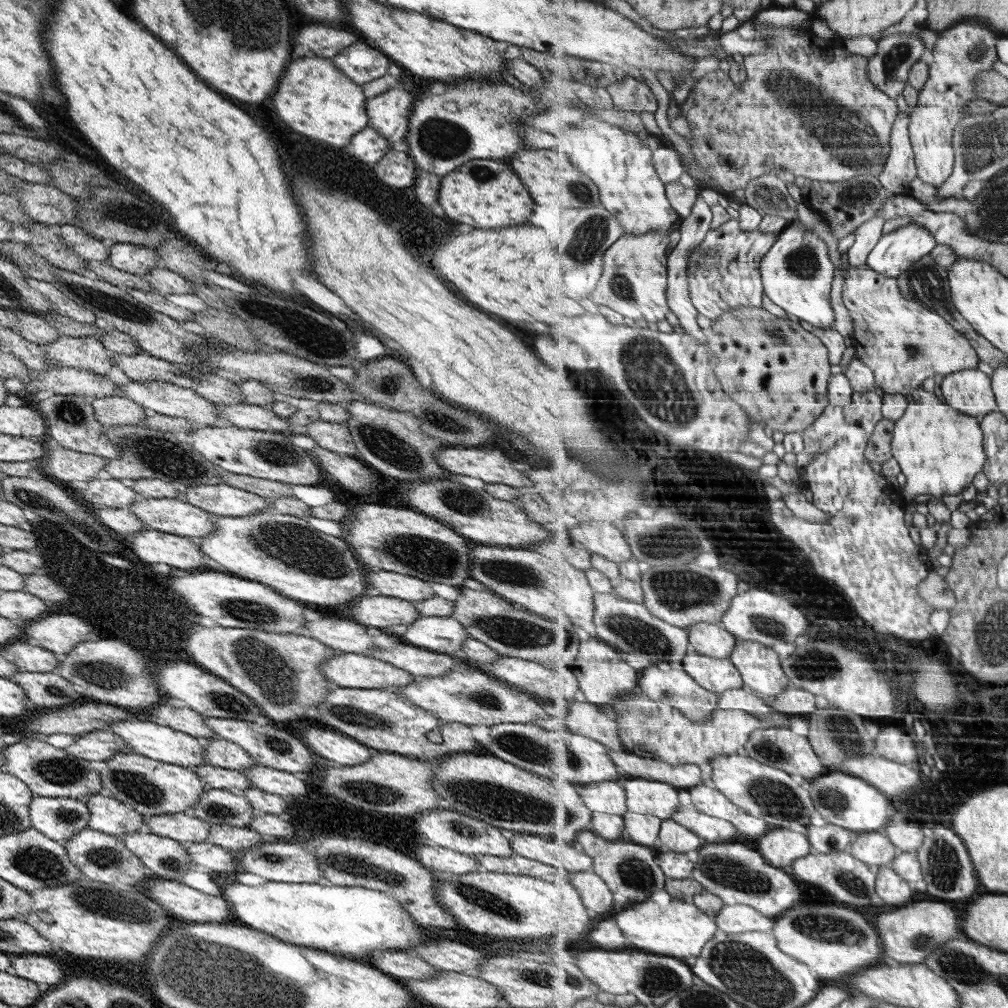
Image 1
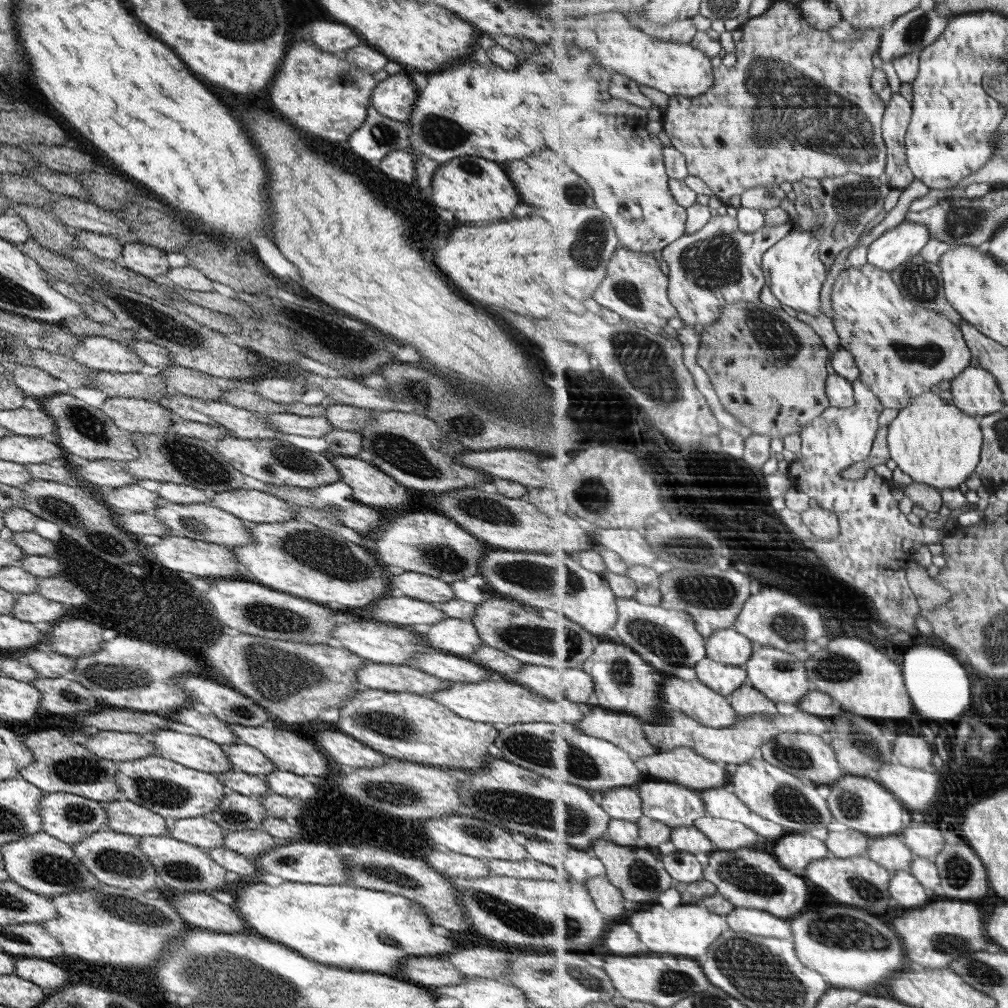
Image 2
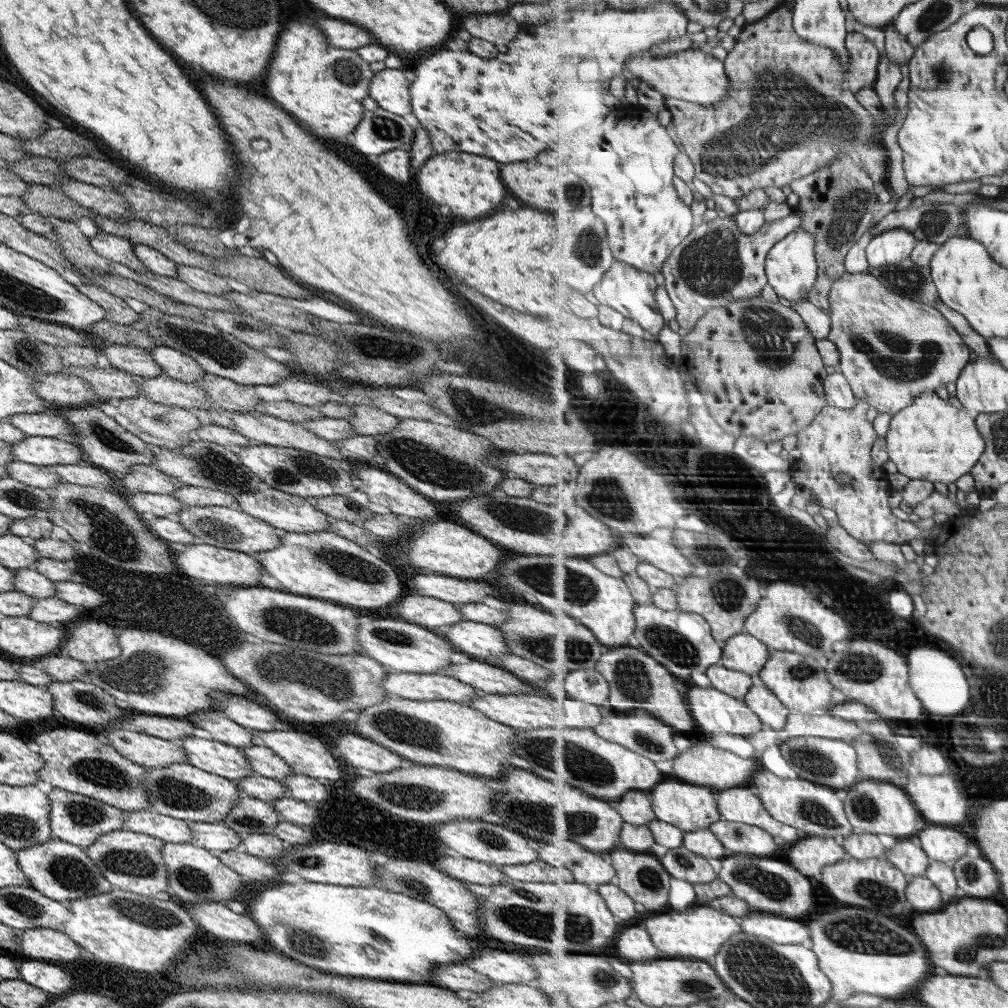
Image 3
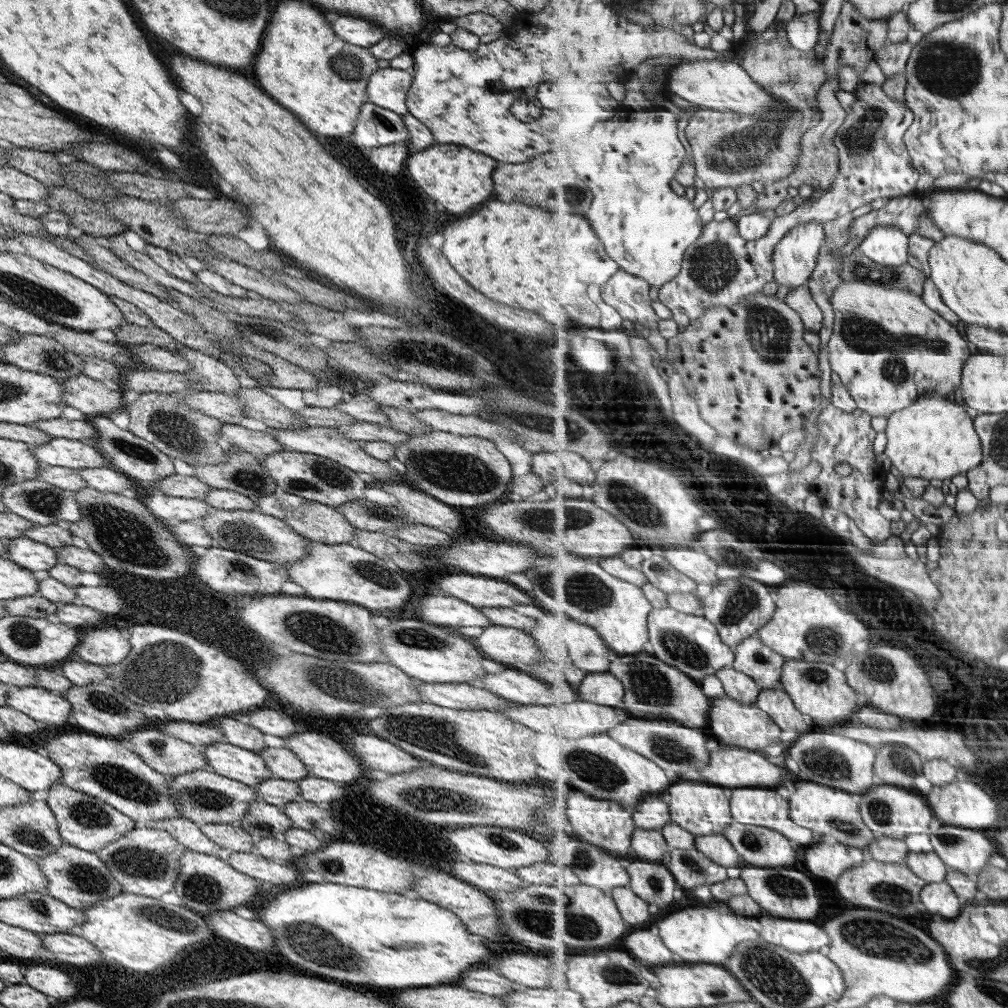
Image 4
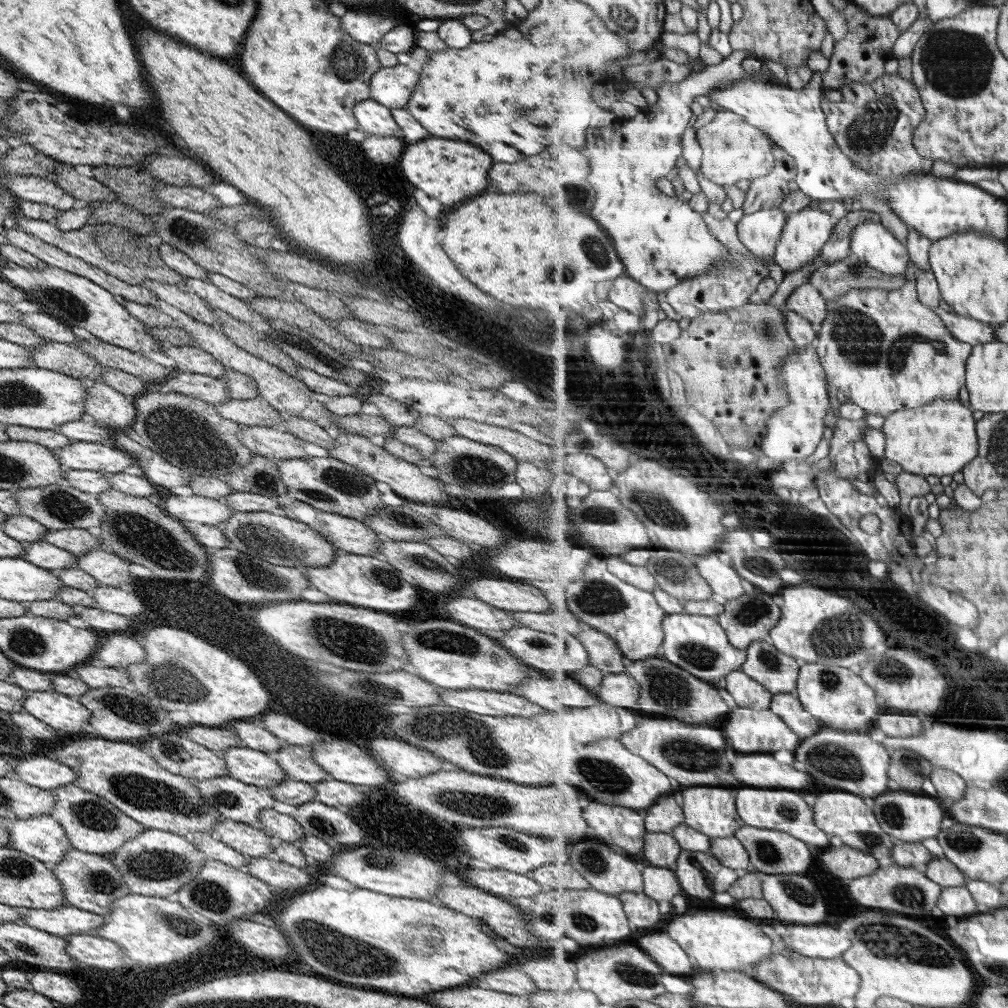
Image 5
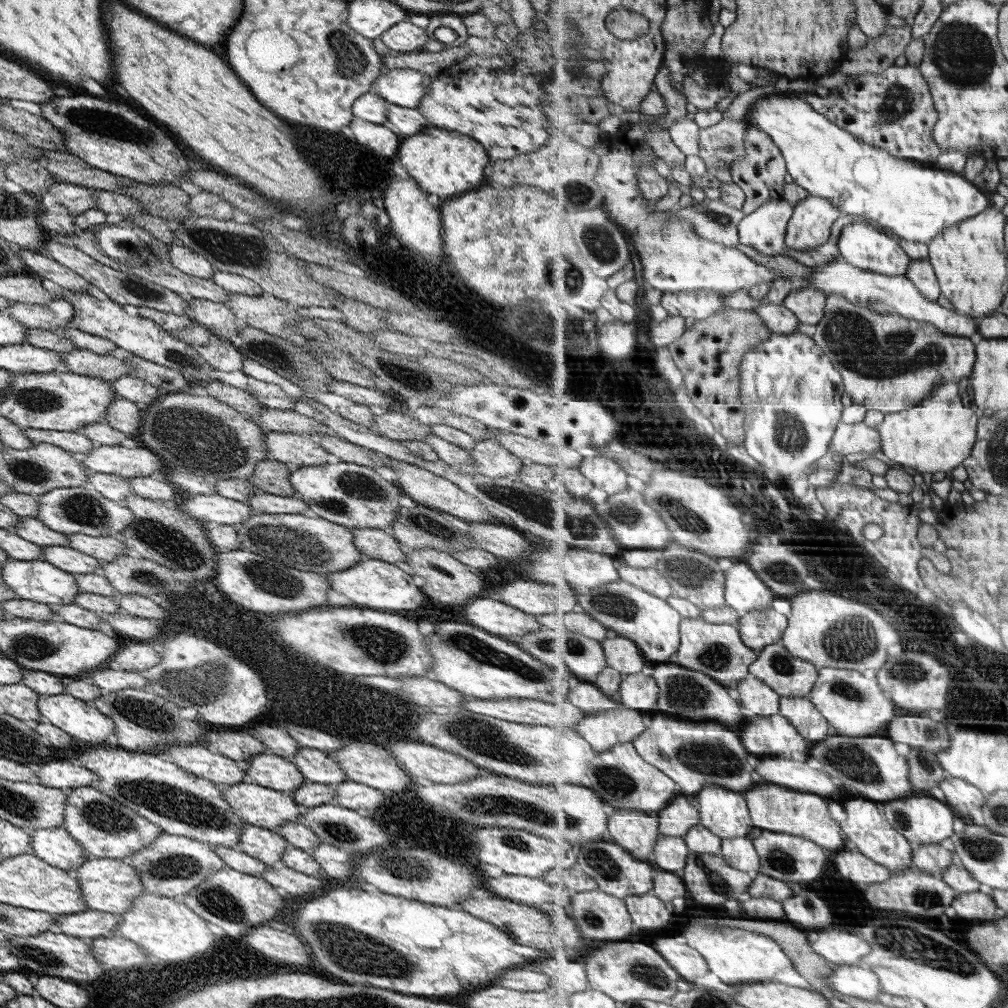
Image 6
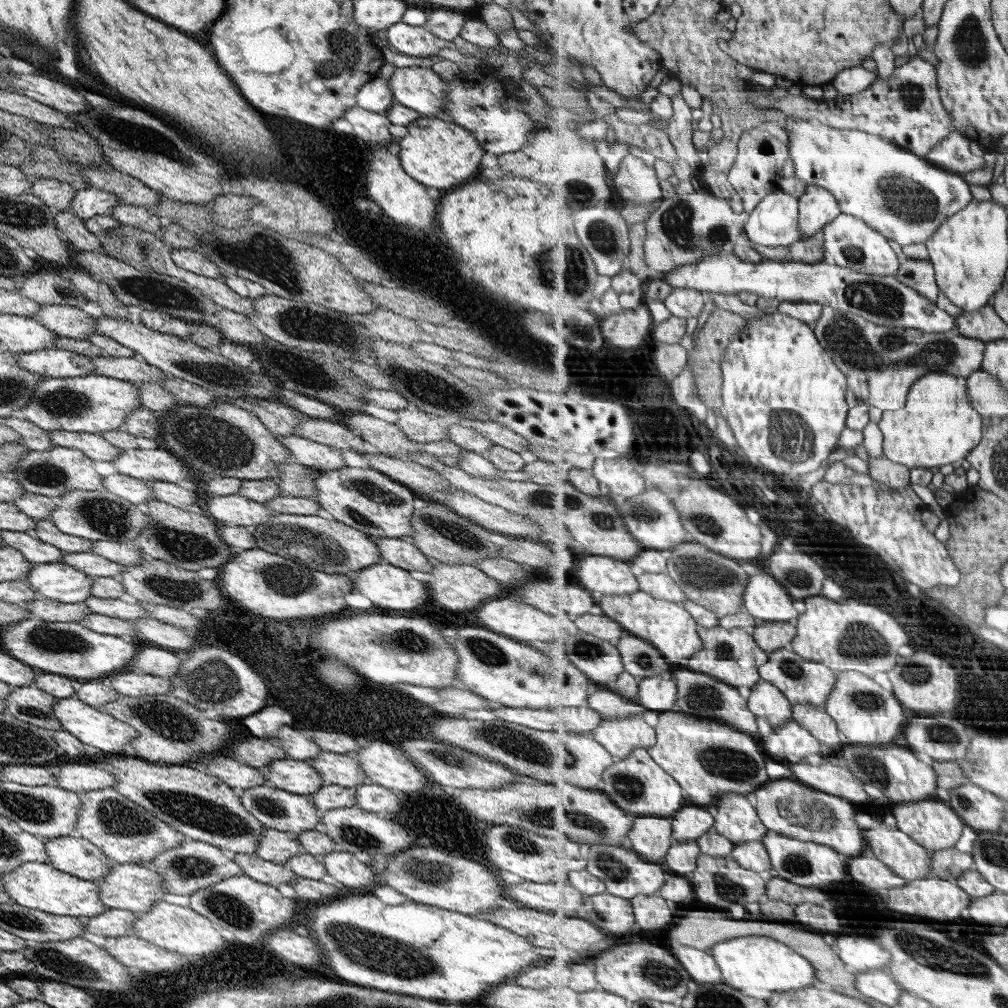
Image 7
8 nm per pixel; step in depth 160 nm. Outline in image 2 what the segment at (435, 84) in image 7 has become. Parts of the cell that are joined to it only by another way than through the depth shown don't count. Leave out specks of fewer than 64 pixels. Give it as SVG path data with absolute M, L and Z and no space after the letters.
M390 74L374 86L369 102L384 117L407 122L416 100L418 86L411 86L409 78Z

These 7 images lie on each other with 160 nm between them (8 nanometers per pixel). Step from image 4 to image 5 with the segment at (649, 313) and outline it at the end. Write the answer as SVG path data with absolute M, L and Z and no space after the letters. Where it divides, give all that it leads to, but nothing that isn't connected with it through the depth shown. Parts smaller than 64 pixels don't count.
M623 274L614 279L608 299L620 308L629 310L631 314L637 314L641 318L646 317L642 290L644 287L634 278Z

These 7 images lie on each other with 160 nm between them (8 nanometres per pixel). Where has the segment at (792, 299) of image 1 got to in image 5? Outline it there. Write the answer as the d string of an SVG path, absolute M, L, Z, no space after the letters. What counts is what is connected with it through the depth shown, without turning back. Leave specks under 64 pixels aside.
M814 204L790 214L774 257L775 262L781 266L784 274L795 272L795 270L803 268L807 262L811 262L813 258L821 256L823 247L830 241L836 225L837 223L831 217L831 214L823 212L821 208L817 208Z

